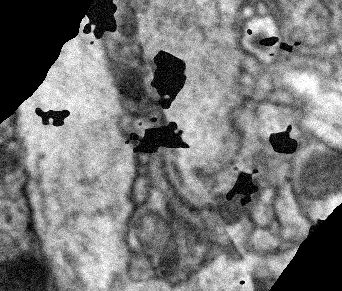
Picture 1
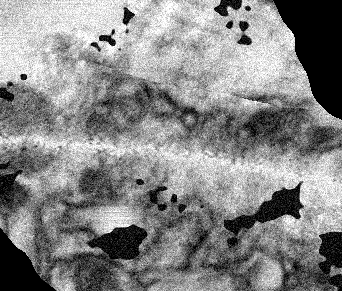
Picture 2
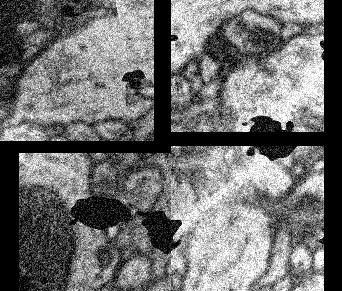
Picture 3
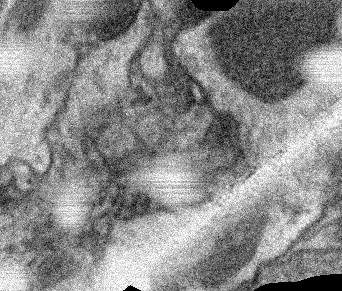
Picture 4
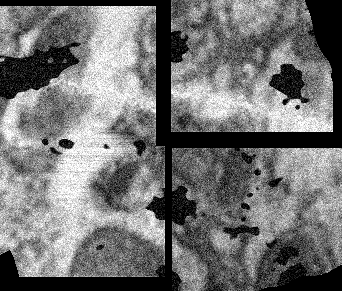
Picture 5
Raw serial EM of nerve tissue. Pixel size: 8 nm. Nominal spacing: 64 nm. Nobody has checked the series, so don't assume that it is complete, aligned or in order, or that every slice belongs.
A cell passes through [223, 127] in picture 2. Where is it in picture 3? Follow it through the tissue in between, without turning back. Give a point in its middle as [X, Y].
[176, 94]

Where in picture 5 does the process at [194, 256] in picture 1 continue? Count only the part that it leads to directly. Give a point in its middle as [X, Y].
[129, 170]

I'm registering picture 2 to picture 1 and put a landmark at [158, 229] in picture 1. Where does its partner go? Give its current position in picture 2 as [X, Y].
[125, 119]

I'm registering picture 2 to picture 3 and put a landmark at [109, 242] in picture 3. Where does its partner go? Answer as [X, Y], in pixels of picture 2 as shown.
[101, 172]

